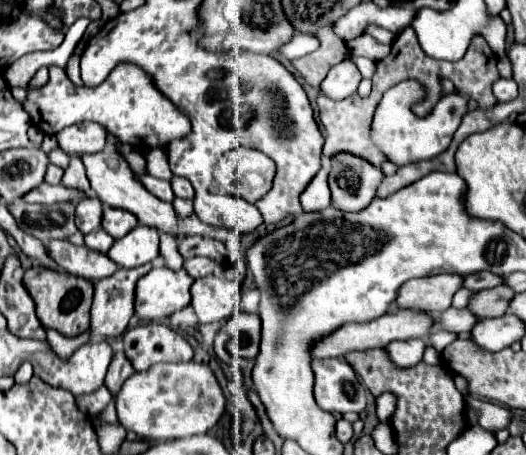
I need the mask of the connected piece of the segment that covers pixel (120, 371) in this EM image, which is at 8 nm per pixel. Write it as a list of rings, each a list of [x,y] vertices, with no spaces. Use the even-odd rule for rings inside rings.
[[[122,350],[114,352],[114,358],[112,358],[112,364],[108,368],[108,374],[106,374],[106,386],[110,388],[112,394],[116,394],[120,390],[120,386],[124,384],[124,380],[134,372],[134,366],[130,364],[130,360],[126,360],[126,354]]]

